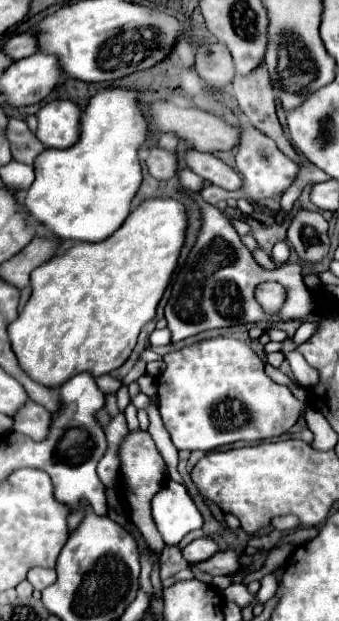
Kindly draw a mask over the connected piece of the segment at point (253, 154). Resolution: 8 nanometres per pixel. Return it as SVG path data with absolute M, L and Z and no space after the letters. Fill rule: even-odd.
M240 122L238 128L242 128L242 136L240 136L240 146L238 146L238 154L236 154L236 168L244 178L244 188L242 188L242 192L222 192L222 190L216 190L214 186L200 190L202 198L210 204L218 204L220 196L222 198L248 198L252 202L258 202L262 198L270 198L274 194L286 192L288 186L292 184L292 180L296 178L298 164L292 162L284 152L280 152L278 146L274 144L274 140L270 140L266 134L262 134L250 122Z

